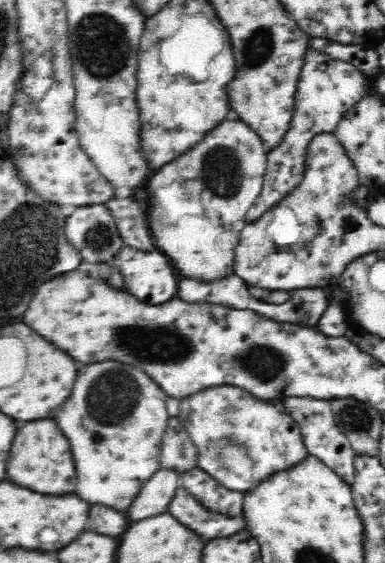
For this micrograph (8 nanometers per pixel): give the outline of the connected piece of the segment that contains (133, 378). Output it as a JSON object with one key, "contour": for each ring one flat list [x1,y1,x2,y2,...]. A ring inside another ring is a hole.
{"contour":[[100,362,84,366,80,370,80,380,76,380,72,396,64,402,64,408,56,412,56,422,60,424,62,432,68,436,72,444,72,454,78,472,76,492,80,498,116,510,126,510,132,506,143,484,161,468,161,444,170,417,167,412,168,398,169,396,164,394,140,367,122,368,116,362]]}

